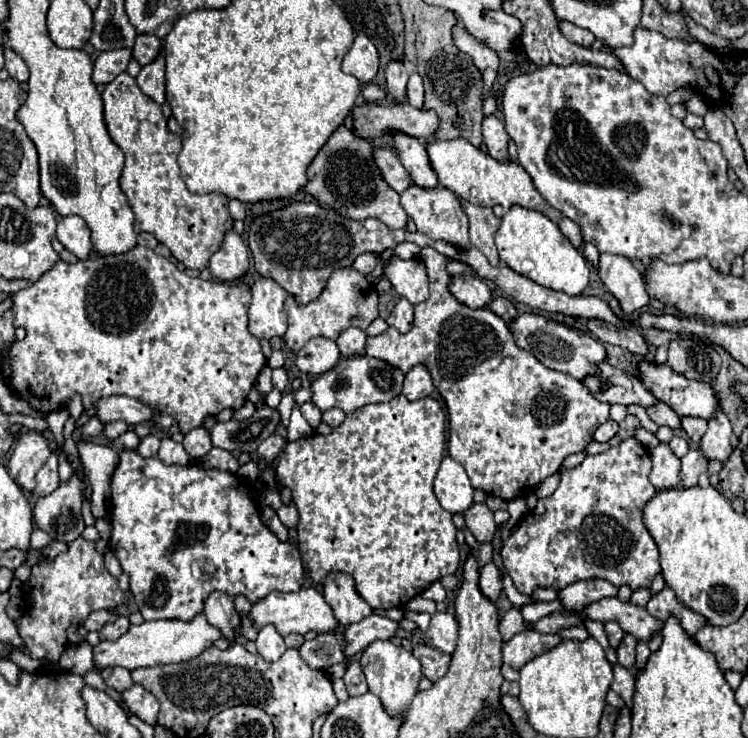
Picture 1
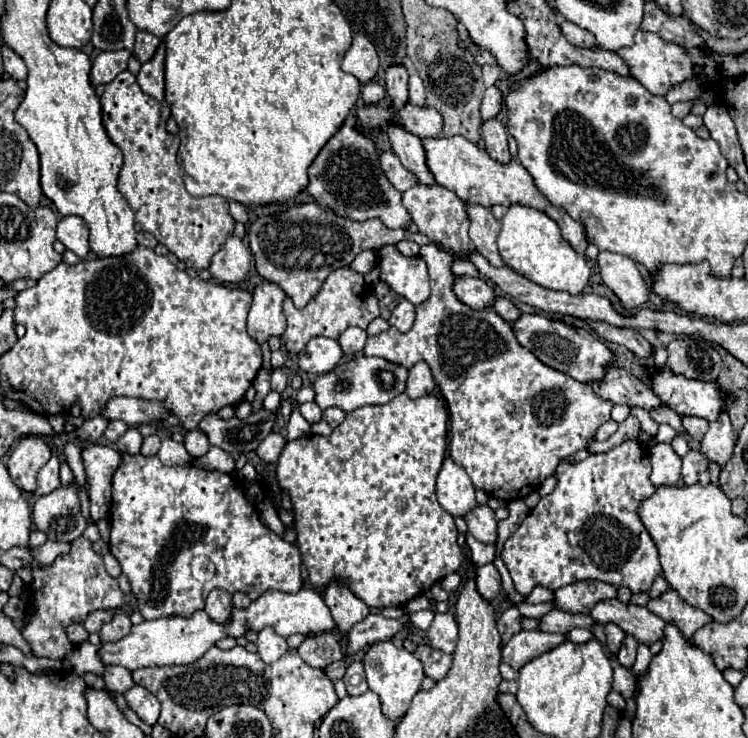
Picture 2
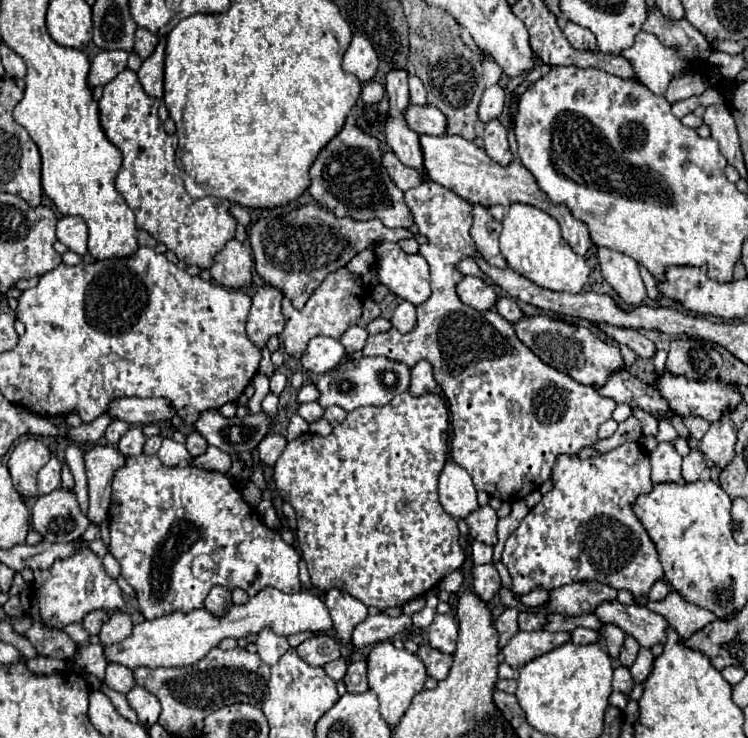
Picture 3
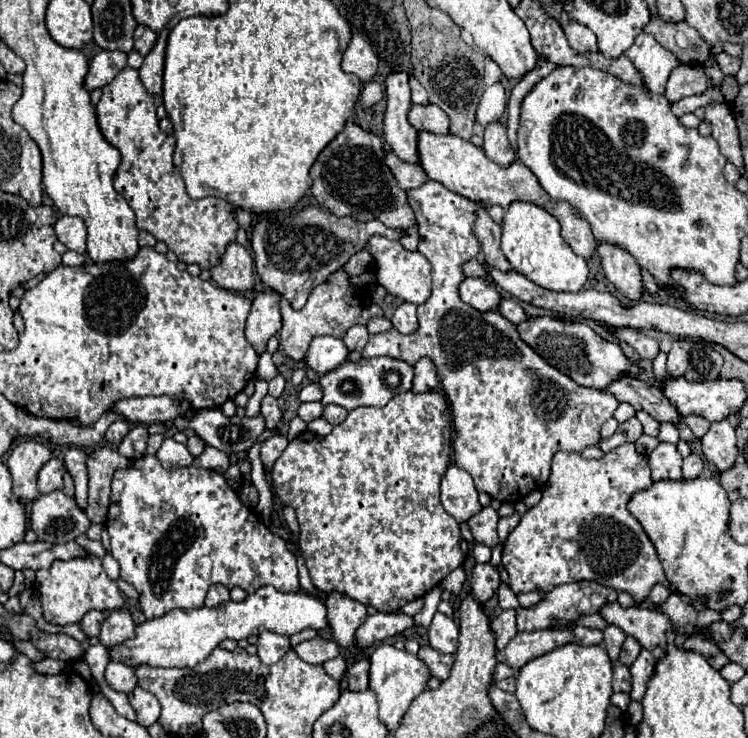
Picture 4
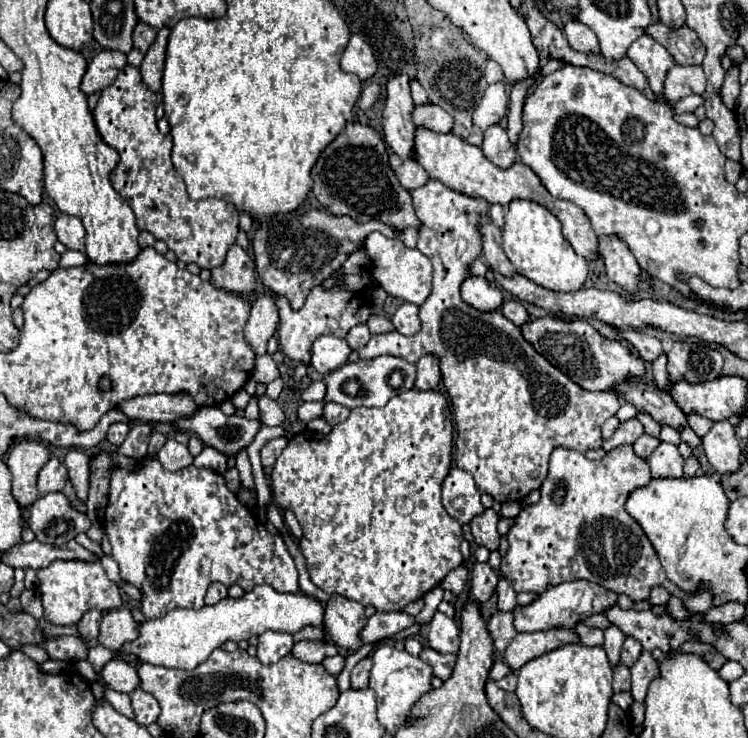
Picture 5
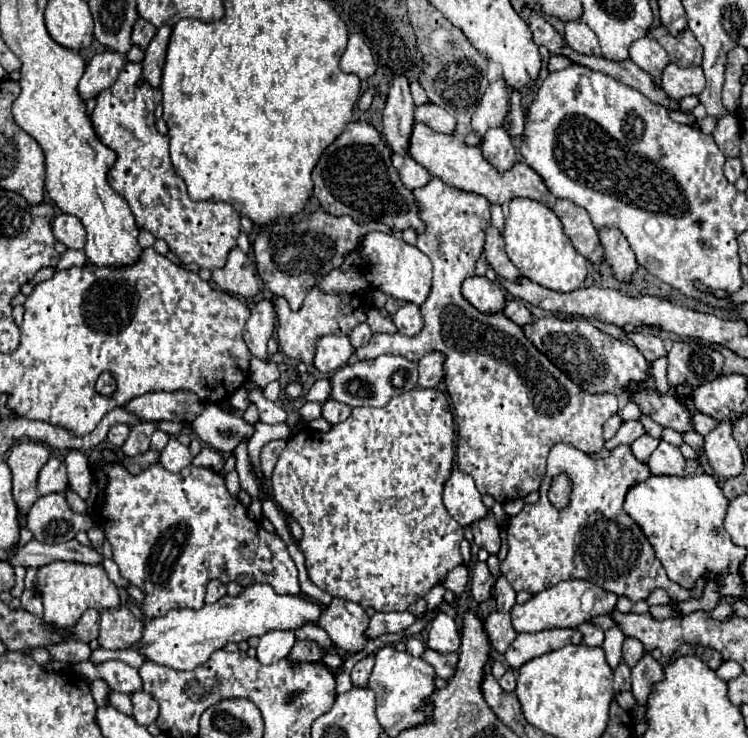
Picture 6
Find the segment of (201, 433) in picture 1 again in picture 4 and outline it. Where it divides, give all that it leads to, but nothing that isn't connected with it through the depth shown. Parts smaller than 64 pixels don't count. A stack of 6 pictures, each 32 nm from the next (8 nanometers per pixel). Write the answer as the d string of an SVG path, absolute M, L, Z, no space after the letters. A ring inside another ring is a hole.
M192 434L190 438L188 438L188 452L192 454L192 456L200 456L202 452L204 452L204 448L206 448L206 444L204 444L204 440L200 438L200 436L196 436L196 434Z

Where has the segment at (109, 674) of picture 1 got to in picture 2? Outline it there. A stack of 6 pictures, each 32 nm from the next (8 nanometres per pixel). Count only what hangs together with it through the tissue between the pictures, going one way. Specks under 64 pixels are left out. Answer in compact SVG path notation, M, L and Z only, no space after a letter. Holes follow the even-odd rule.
M106 666L104 670L104 682L108 686L108 690L124 694L126 690L130 690L134 686L130 670L122 668L122 666Z

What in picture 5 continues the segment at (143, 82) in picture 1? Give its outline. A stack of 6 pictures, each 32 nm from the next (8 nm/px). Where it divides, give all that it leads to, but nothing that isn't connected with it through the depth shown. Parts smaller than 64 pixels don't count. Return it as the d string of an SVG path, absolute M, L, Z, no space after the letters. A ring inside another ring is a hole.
M162 28L156 36L156 42L150 46L150 50L144 56L144 62L140 66L140 74L148 90L160 92L162 90L162 70L164 70L164 52L168 44L168 28Z

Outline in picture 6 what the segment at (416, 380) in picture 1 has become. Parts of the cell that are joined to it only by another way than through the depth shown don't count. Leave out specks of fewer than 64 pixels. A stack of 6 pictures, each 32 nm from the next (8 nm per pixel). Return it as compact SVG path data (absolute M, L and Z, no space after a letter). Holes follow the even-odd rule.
M430 352L418 362L418 386L420 388L436 388L444 376L442 372L444 356L440 352Z

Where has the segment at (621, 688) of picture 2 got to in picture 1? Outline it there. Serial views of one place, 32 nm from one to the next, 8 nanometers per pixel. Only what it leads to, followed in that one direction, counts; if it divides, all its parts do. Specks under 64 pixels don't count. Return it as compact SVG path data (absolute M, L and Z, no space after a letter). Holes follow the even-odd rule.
M614 664L614 682L612 682L612 690L622 696L622 700L626 702L626 706L632 706L632 694L634 694L634 674L630 670L626 670L620 664Z

